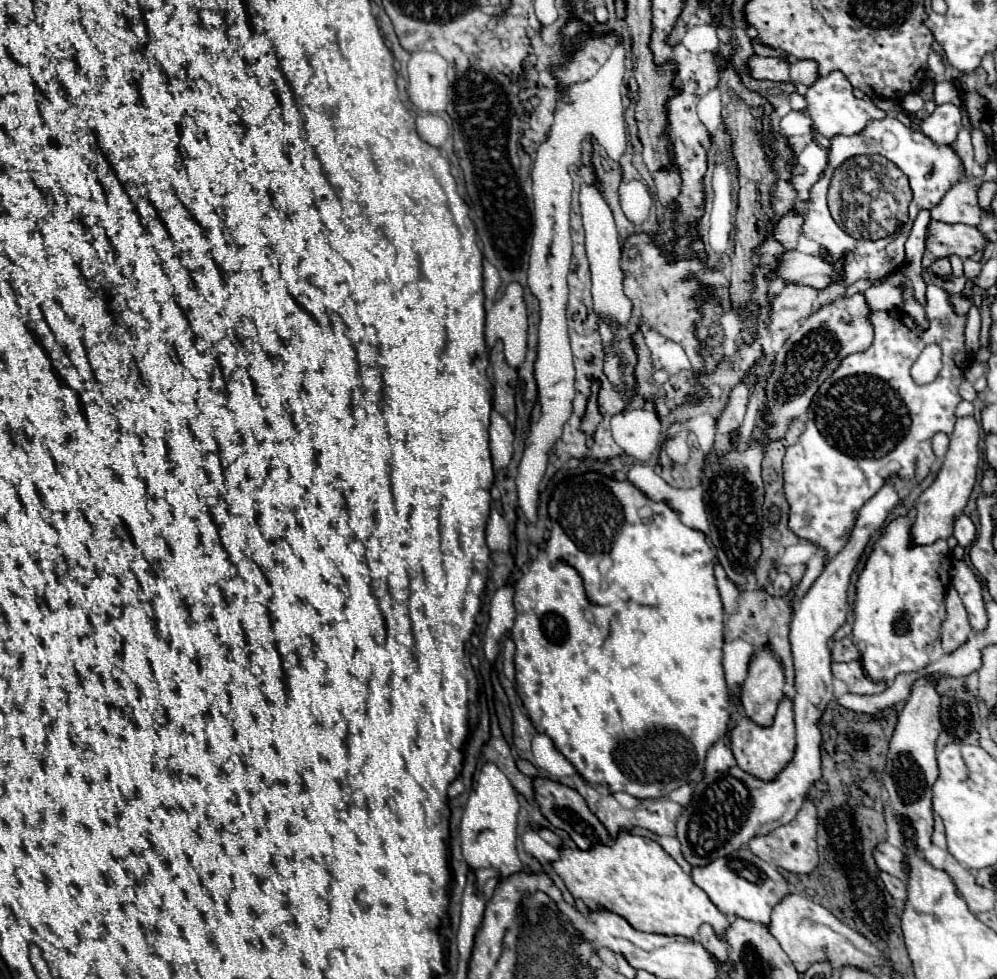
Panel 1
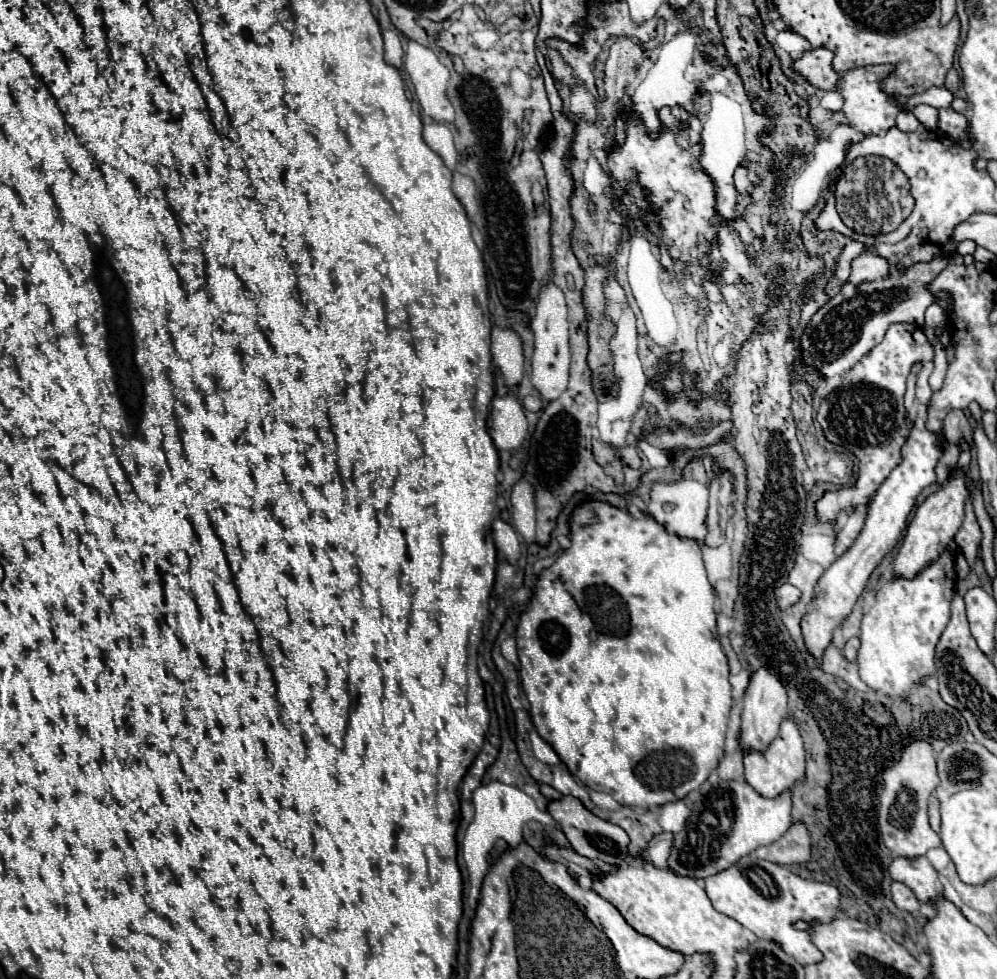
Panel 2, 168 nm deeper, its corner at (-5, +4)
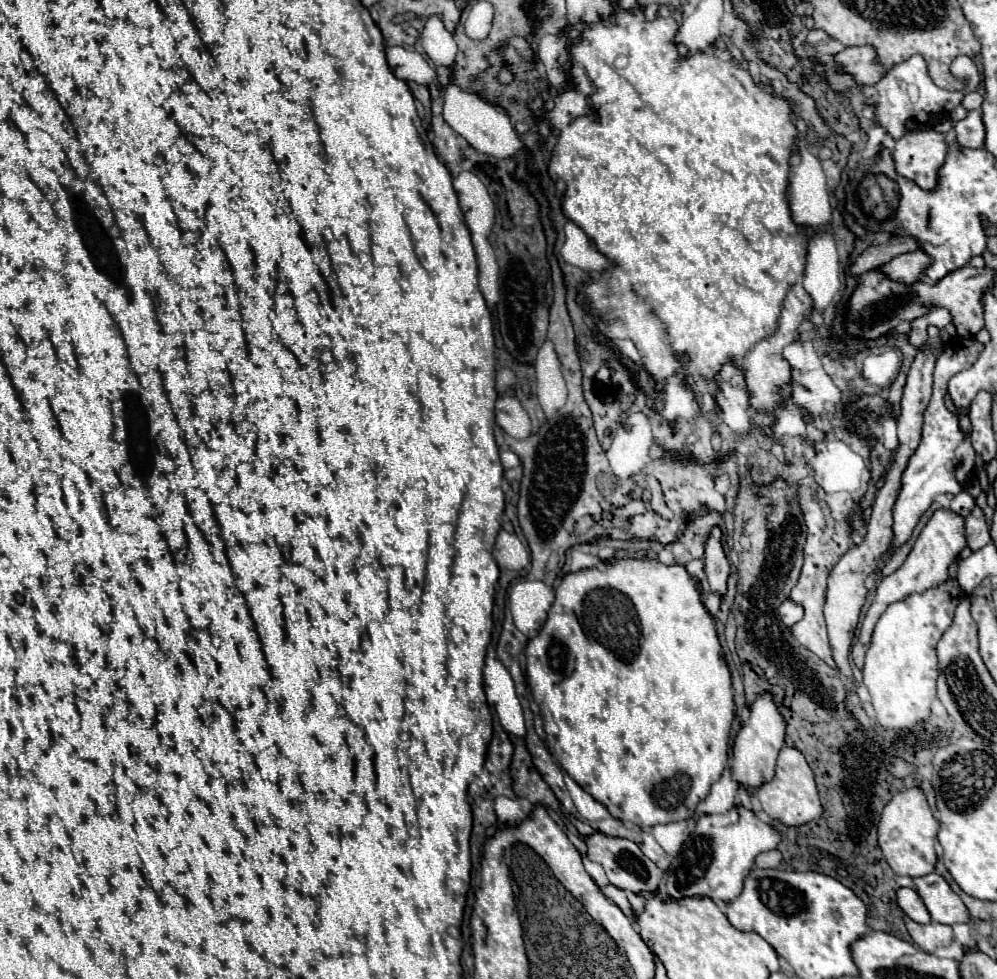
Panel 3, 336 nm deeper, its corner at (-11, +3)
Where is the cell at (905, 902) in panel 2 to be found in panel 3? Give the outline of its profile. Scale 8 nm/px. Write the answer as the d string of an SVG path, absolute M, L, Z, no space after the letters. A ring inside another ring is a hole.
M900 887L898 889L898 905L916 923L930 923L930 913L928 913L928 909L924 907L922 899L916 895L914 889Z

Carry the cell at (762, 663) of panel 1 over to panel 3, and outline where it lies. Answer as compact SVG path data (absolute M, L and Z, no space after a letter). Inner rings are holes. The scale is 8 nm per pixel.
M764 691L752 703L750 717L748 717L746 725L736 735L734 751L732 751L734 779L748 789L760 787L760 783L766 783L768 779L772 779L774 767L776 767L776 757L778 757L780 747L784 745L784 737L786 737L786 719L778 711L774 695L770 691Z

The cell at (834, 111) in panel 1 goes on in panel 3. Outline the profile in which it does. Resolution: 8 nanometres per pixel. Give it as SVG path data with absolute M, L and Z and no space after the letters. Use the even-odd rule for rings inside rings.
M912 55L908 61L890 67L884 73L884 77L874 85L874 89L876 89L874 121L878 125L882 125L888 131L888 135L892 135L894 139L900 139L908 131L930 129L932 123L934 123L934 117L946 117L954 107L960 105L960 99L966 93L976 91L976 87L980 83L980 73L978 73L976 65L972 63L972 59L966 57L966 55L962 55L962 57L956 59L954 75L956 75L956 79L966 81L966 85L964 85L962 91L946 91L946 89L936 87L932 83L932 79L928 77L926 63L924 63L924 59L920 55Z

